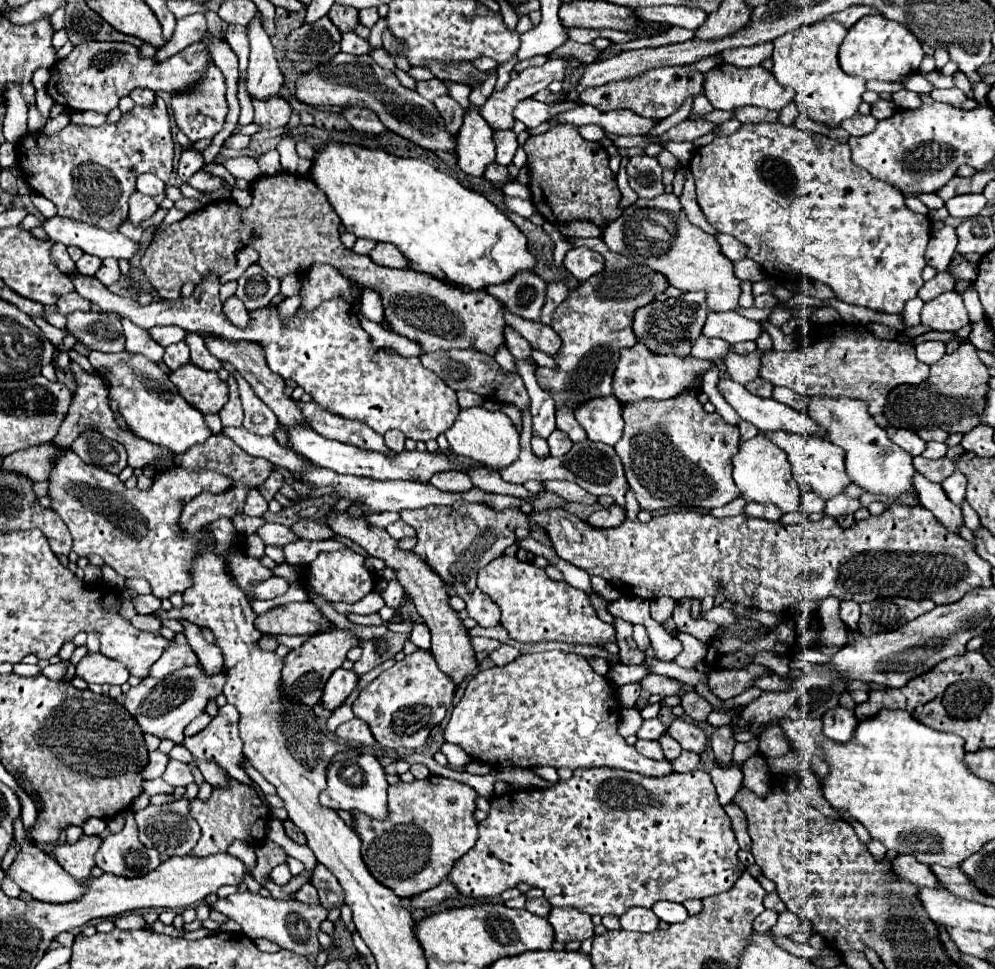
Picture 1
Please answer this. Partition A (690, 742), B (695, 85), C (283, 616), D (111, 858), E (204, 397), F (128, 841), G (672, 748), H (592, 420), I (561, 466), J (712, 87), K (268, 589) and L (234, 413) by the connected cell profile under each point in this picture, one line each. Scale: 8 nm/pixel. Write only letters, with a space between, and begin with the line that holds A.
A
B
C
D F
E
G
H
I
J
K
L

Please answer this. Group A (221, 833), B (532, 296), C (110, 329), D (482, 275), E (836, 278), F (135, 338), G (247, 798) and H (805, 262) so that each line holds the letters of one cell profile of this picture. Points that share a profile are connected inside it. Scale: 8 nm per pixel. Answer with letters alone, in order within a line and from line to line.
A G
B
C
D
E H
F

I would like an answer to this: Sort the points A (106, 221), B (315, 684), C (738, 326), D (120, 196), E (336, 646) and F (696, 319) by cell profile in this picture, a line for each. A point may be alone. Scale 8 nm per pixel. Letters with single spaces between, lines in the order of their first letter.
A D
B E
C
F

